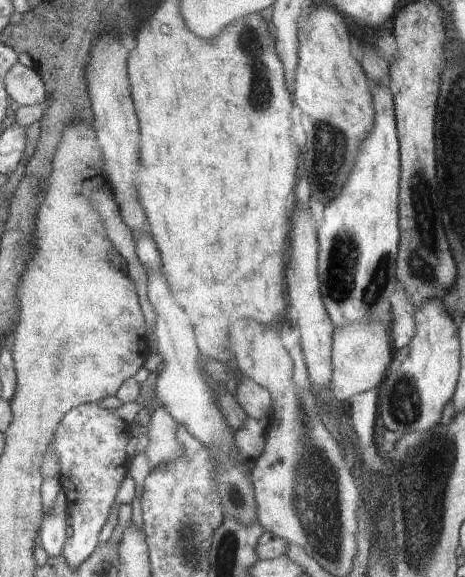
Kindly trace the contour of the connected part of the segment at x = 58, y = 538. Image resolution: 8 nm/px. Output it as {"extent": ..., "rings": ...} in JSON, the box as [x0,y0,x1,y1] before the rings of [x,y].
{"extent":[40,482,70,557],"rings":[[[56,482],[57,497],[51,509],[44,511],[44,522],[40,531],[42,547],[52,557],[64,553],[69,541],[70,503],[66,489],[61,482]]]}

